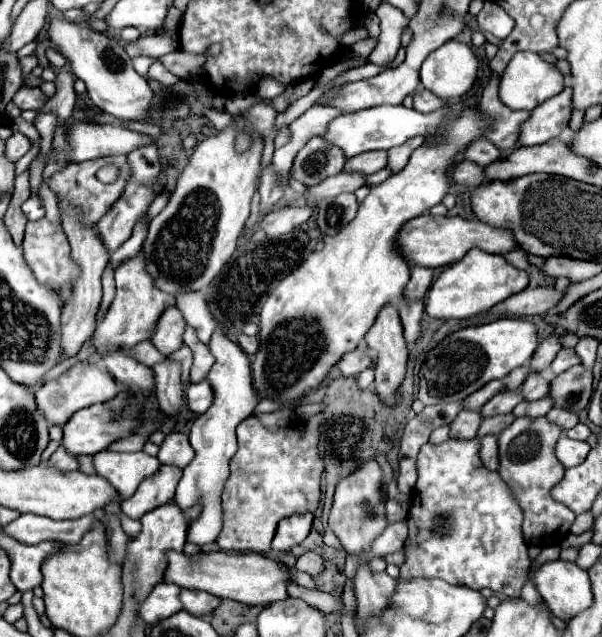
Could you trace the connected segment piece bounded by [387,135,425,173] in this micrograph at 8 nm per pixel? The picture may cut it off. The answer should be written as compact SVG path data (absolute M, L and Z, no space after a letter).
M417 135L417 137L407 139L407 143L389 149L389 163L387 163L387 167L389 167L393 173L401 171L401 169L407 165L411 153L413 153L419 145L423 145L423 143L425 143L425 137L423 137L423 135Z

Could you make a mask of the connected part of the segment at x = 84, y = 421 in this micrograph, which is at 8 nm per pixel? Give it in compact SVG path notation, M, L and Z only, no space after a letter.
M123 389L119 391L119 395L107 403L97 403L95 407L87 407L83 411L77 411L75 415L71 415L71 419L63 425L63 439L61 445L65 447L67 453L71 455L95 455L99 451L103 451L109 443L113 443L119 437L129 435L129 431L133 431L135 423L135 415L139 415L137 403L135 399L131 399Z

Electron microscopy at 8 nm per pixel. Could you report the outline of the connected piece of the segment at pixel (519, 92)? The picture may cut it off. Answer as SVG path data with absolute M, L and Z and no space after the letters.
M519 53L511 59L511 63L507 65L501 83L499 83L499 97L501 101L511 107L511 109L525 109L525 111L533 111L535 107L539 107L543 101L559 95L559 91L563 91L565 81L563 75L559 73L559 69L553 63L543 61L537 53Z

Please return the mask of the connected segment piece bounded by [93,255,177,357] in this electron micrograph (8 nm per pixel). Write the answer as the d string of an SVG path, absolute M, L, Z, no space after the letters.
M135 255L133 259L129 259L117 267L115 285L117 285L117 295L115 295L105 319L101 323L97 323L97 331L93 335L93 343L97 347L97 357L105 349L135 347L139 341L151 339L151 335L155 333L157 321L161 317L161 311L177 305L173 295L167 295L153 287L153 277L145 271L143 255Z

